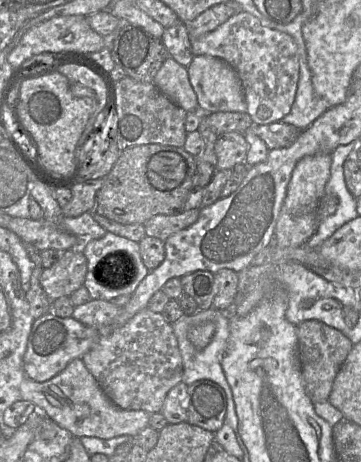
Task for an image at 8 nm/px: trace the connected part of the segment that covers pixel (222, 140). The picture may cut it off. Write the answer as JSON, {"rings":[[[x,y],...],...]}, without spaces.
{"rings":[[[228,132],[218,136],[215,144],[217,170],[233,169],[246,162],[248,142],[244,133]]]}

